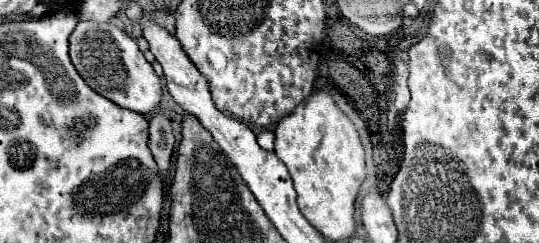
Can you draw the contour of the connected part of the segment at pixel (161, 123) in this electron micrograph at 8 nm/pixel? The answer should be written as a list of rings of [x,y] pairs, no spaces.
[[[155,113],[149,119],[149,149],[157,163],[159,173],[165,173],[171,165],[171,155],[175,147],[175,137],[171,131],[171,121],[163,113]]]

